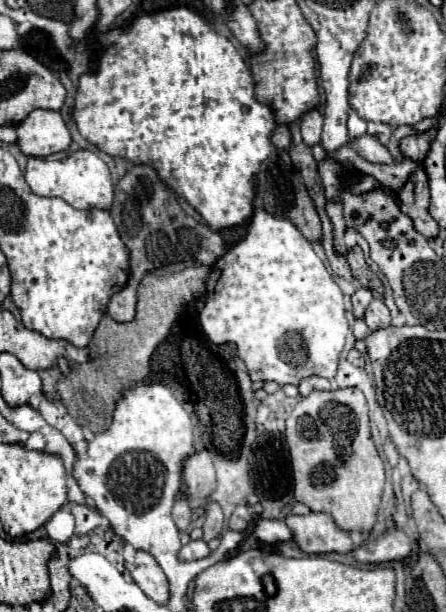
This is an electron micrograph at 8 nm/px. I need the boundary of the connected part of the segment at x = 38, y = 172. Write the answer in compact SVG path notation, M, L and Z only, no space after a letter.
M77 150L67 160L45 160L31 156L27 162L25 180L37 196L59 196L79 210L109 210L113 202L113 182L109 166L89 150Z

